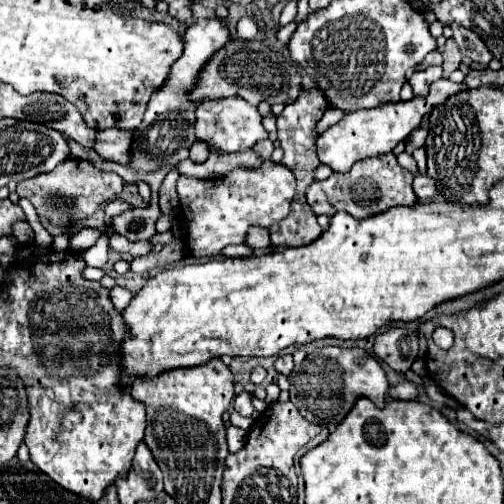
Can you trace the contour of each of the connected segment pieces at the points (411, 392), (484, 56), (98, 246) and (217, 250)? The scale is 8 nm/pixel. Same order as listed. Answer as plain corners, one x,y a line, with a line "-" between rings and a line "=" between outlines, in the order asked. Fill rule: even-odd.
402,381
402,383
390,387
390,397
392,399
404,399
404,401
408,401
408,399
416,399
418,395
420,395
420,391
410,381
=
452,23
450,27
454,31
454,39
456,39
462,55
470,57
472,61
484,63
484,65
490,63
492,53
488,51
488,47
484,45
484,41
474,31
468,31
468,29
464,29
462,25
456,25
456,23
=
102,234
91,248
80,252
80,257
88,266
102,268
108,261
108,244
109,238
=
264,161
256,169
232,169
224,177
198,179
182,175
178,179
178,209
184,221
184,239
192,257
220,257
222,249
232,243
244,243
252,225
270,227
290,213
290,203
296,193
294,173
274,161

